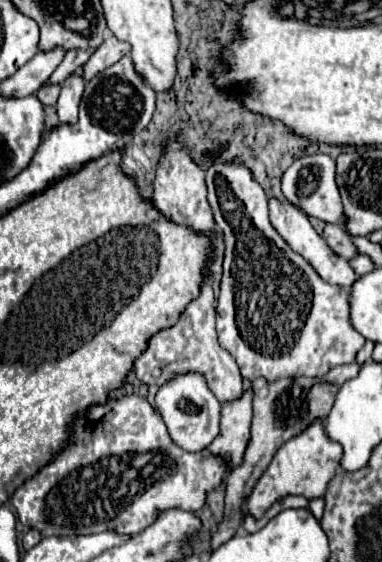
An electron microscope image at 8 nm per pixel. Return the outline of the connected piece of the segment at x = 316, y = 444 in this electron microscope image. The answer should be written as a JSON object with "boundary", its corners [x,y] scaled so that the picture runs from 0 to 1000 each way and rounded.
{"boundary":[[[825,747],[788,772],[767,776],[757,786],[746,786],[725,801],[704,833],[688,840],[688,847],[668,861],[668,868],[647,890],[647,900],[641,900],[641,915],[683,922],[709,904],[715,893],[725,893],[757,879],[788,879],[804,890],[846,886],[861,854],[877,847],[877,840],[887,833],[893,811],[898,811],[893,790],[861,783],[861,776],[846,762],[846,747]]]}

